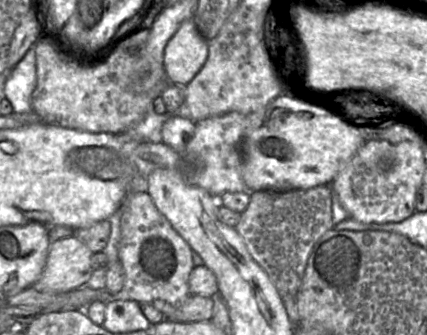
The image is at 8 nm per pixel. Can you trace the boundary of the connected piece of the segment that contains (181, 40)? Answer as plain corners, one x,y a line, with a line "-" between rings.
193,18
184,21
168,41
163,56
170,83
187,86
207,60
208,41
200,34

